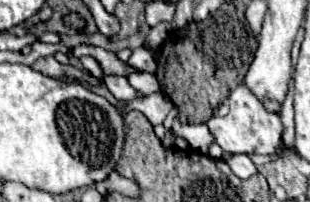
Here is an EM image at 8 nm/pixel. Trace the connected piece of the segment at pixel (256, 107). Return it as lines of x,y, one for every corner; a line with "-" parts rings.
240,83
234,91
230,91
228,97
228,107
230,113
226,117
214,115
208,119
208,129
214,137
214,143
218,143
224,153
258,153
258,155
282,155
288,153
288,149
282,147
282,135
284,135
284,125
280,119
280,113
266,111
254,95
250,95
250,89

